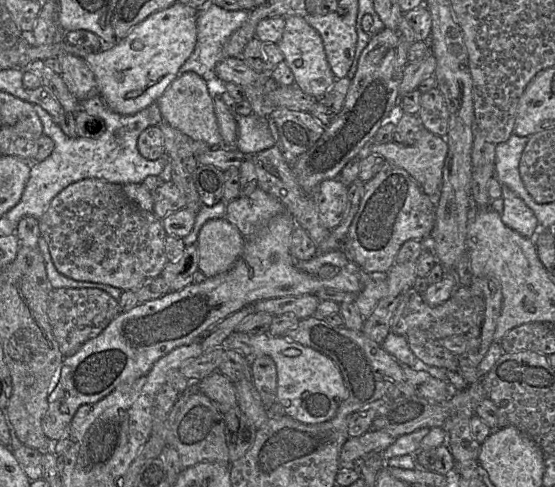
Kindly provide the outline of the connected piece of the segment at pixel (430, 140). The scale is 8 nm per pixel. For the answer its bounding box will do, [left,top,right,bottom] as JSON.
[364,128,448,207]

